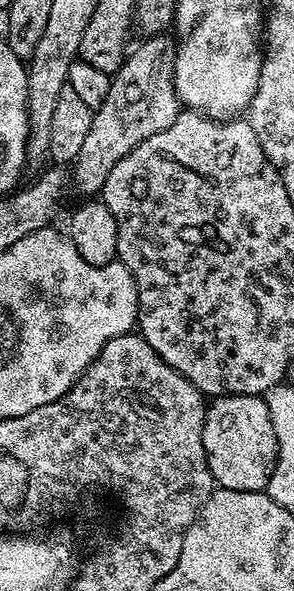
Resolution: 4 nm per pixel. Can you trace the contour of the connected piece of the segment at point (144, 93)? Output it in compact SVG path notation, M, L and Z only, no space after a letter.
M169 34L152 35L141 40L138 48L131 50L121 69L114 72L110 80L108 97L104 105L94 111L92 129L80 153L72 164L72 183L78 186L82 197L94 197L101 192L108 173L112 173L116 161L123 159L136 145L148 141L155 133L168 129L176 121L180 110L180 100L174 88L174 62L176 43Z

